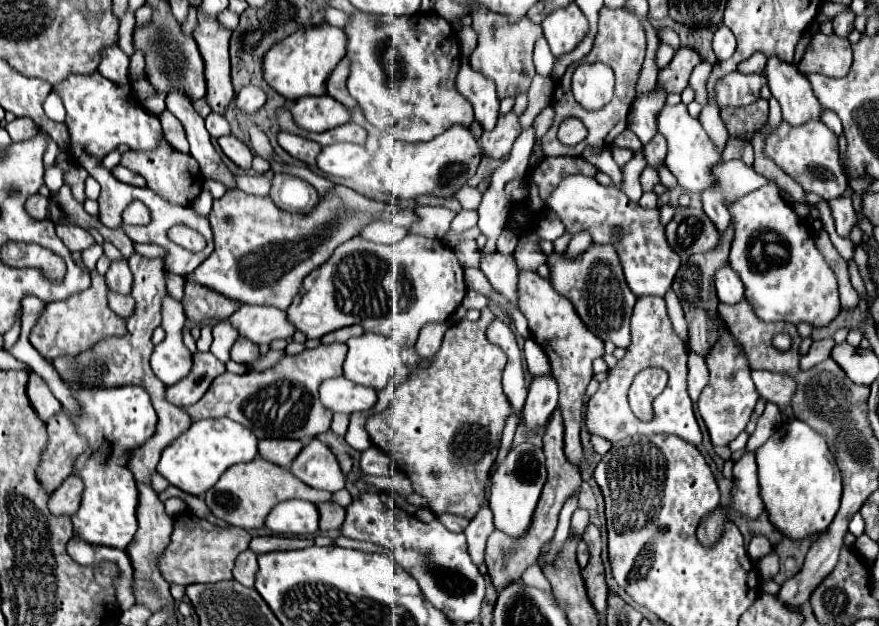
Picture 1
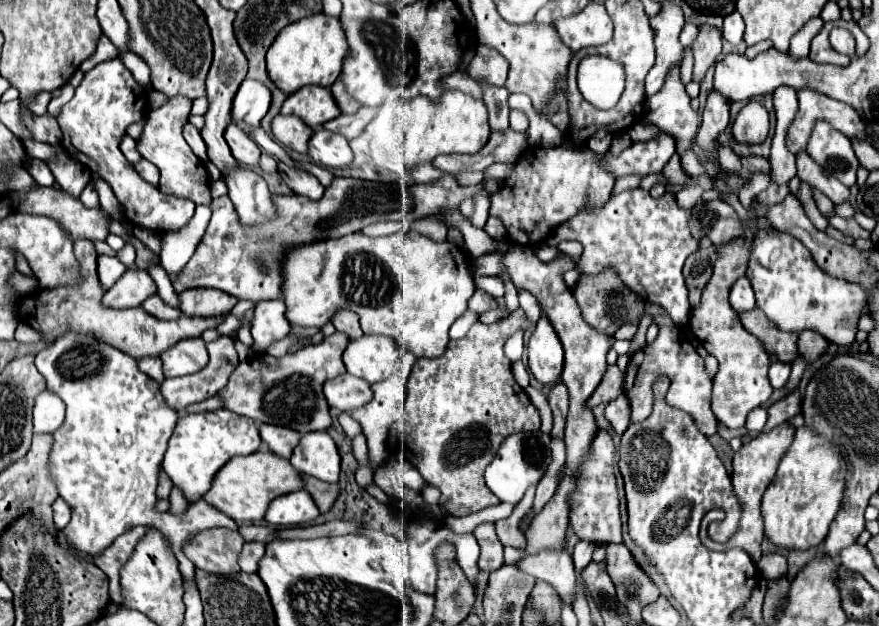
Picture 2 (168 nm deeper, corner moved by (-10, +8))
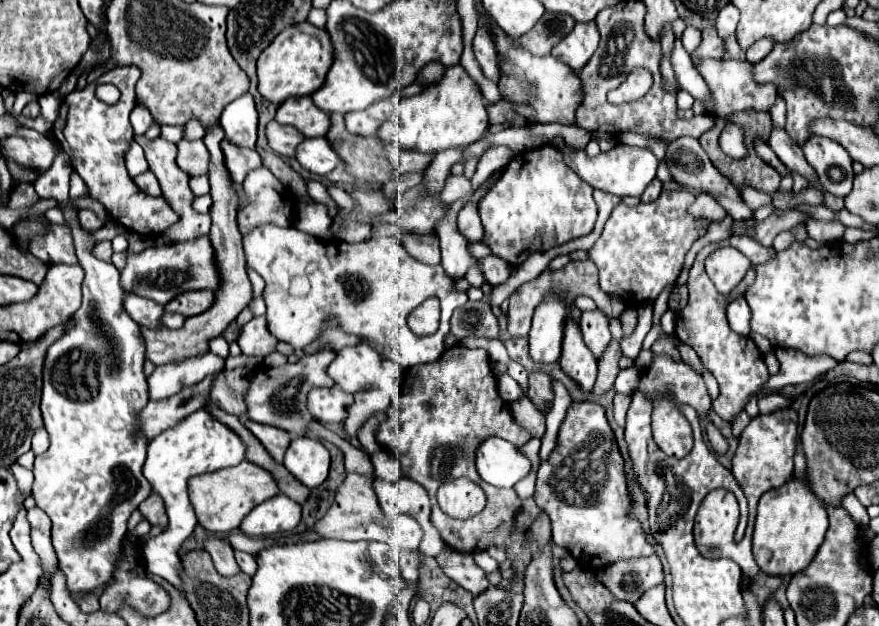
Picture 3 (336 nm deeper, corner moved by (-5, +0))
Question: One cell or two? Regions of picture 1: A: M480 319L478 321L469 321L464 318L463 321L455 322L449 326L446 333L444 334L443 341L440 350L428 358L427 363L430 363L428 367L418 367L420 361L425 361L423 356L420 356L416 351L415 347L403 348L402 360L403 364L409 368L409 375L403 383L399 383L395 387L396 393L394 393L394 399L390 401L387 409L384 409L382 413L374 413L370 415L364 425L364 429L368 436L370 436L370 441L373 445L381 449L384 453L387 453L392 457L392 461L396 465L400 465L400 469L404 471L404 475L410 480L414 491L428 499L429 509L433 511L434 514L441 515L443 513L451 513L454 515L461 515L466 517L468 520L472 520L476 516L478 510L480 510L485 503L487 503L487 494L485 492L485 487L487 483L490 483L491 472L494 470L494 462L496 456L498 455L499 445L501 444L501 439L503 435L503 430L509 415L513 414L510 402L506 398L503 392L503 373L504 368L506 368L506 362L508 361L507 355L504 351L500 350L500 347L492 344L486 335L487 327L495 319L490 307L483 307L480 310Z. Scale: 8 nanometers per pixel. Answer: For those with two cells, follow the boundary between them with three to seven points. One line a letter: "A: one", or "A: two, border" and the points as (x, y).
A: one

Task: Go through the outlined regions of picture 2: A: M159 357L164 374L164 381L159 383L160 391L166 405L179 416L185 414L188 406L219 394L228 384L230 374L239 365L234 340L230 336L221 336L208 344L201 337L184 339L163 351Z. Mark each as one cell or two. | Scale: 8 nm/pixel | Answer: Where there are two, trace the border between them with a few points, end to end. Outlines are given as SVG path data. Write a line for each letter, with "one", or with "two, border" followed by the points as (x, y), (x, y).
A: two, border (206, 344), (208, 361), (202, 368), (182, 376), (164, 378)

